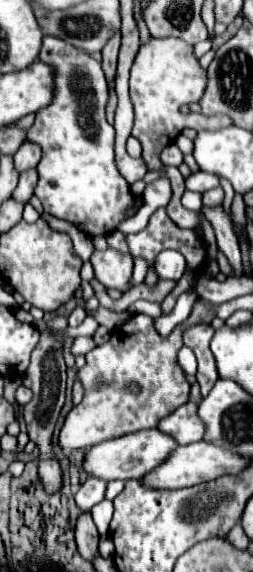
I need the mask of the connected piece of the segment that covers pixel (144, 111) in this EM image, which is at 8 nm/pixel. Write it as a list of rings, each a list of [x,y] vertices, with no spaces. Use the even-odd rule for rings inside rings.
[[[170,37],[170,39],[150,39],[146,45],[140,47],[138,57],[130,69],[130,101],[134,105],[134,129],[132,129],[131,135],[141,143],[142,159],[146,161],[148,169],[162,167],[162,163],[156,157],[156,151],[174,143],[176,137],[182,133],[182,129],[194,127],[196,131],[200,131],[200,129],[220,129],[220,127],[232,125],[232,121],[228,117],[222,117],[222,115],[204,117],[204,115],[184,115],[180,111],[182,105],[198,101],[204,93],[204,87],[206,87],[206,71],[200,69],[198,61],[192,53],[192,45],[186,45],[184,41]]]

